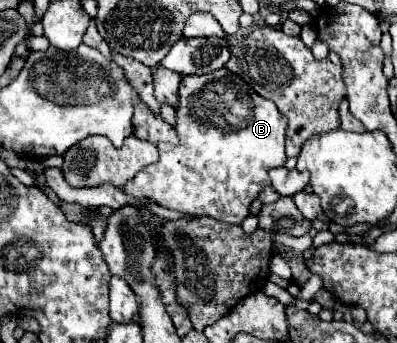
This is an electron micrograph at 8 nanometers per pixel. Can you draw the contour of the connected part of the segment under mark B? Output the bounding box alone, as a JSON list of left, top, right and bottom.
[122,68,286,224]

